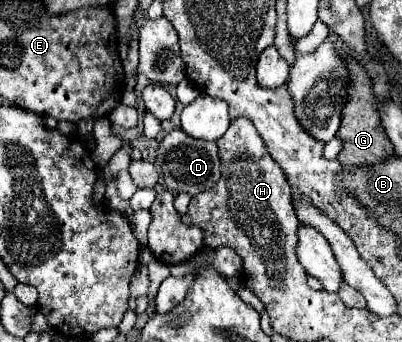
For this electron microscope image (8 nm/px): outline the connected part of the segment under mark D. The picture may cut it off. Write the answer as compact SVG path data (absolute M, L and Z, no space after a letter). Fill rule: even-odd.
M174 129L168 135L164 135L158 149L158 165L160 165L166 189L176 191L176 193L182 191L188 195L198 195L210 189L212 185L216 185L220 179L220 157L218 157L216 143L192 139L180 129Z

